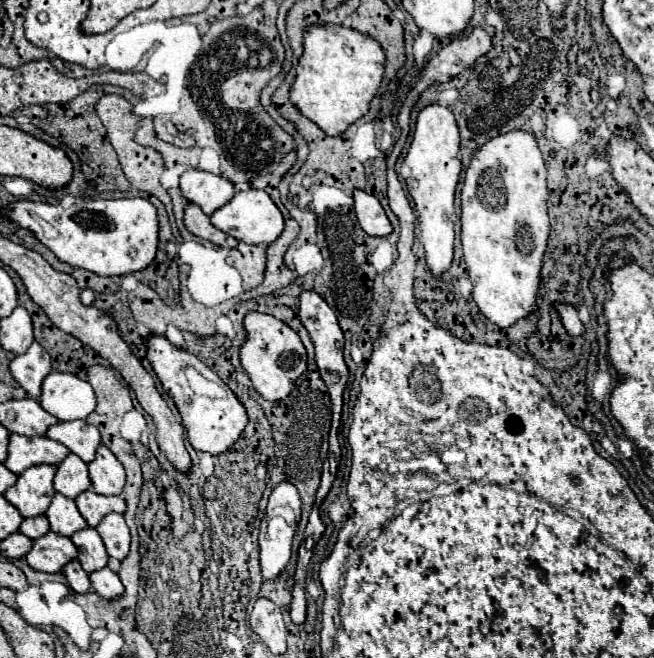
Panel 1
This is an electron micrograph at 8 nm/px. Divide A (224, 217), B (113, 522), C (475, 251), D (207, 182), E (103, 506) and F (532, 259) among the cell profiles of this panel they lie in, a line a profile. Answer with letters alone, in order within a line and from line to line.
A
B
C F
D
E

